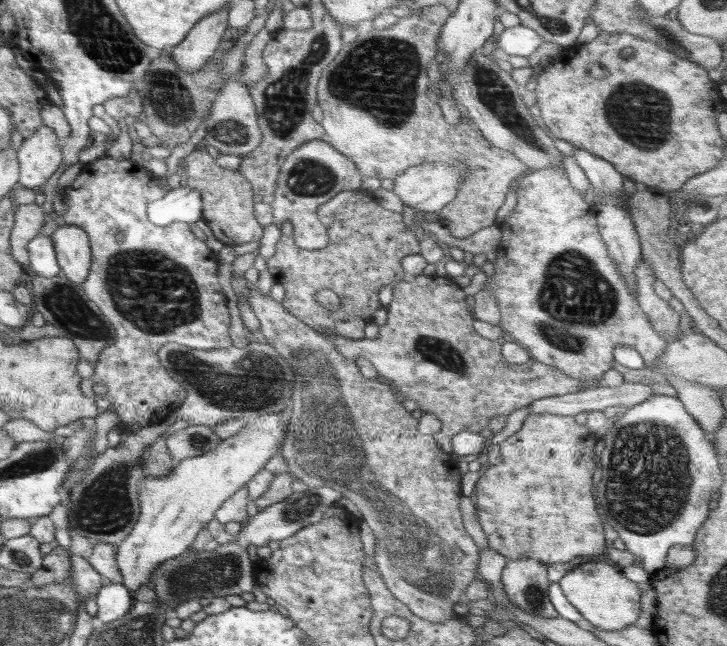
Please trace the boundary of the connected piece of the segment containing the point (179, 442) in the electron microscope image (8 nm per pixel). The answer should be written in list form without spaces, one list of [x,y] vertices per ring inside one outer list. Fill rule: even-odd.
[[[189,424],[186,428],[172,433],[166,442],[170,456],[179,463],[187,458],[206,454],[216,448],[221,440],[211,427]]]

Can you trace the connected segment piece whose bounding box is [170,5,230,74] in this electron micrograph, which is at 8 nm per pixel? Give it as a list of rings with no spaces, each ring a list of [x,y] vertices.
[[[229,7],[207,14],[200,19],[184,37],[184,40],[170,49],[174,64],[180,72],[198,72],[216,52],[224,32],[226,32]]]

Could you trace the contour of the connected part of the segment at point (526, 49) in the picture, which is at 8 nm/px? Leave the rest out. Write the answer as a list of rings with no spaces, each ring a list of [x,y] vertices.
[[[521,24],[514,28],[505,28],[497,38],[497,46],[509,56],[530,56],[543,40],[531,28]]]

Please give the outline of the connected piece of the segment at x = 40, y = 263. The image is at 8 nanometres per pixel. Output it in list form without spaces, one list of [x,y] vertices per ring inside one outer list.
[[[38,235],[29,243],[29,266],[32,273],[43,277],[62,274],[50,236]]]

